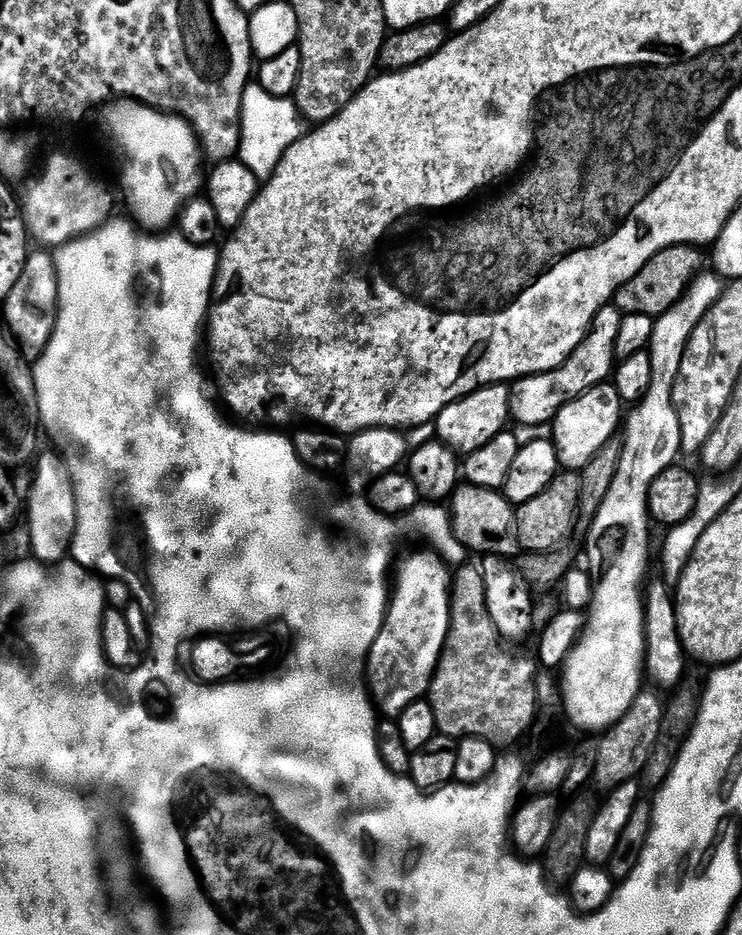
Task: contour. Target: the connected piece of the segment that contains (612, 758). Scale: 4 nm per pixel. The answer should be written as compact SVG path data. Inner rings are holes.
M641 690L625 716L599 737L600 745L595 745L594 748L596 753L594 784L604 788L603 790L611 790L635 781L644 771L654 742L658 738L658 730L662 726L665 710L662 700L660 704L659 698L655 696L657 693L652 692Z

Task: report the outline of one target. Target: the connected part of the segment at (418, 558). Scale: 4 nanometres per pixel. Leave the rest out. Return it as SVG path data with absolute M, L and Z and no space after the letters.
M431 551L416 552L394 576L394 595L384 613L384 625L366 661L366 683L375 707L392 718L427 693L450 626L449 565Z

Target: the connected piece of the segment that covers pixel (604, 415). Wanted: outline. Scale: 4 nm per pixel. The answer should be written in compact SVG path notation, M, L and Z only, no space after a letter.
M598 382L566 406L562 406L562 410L550 425L550 439L555 444L558 458L565 469L579 470L586 467L594 458L594 454L602 450L602 446L613 443L615 436L612 435L615 434L616 427L619 429L622 424L620 407L620 391L612 382Z

